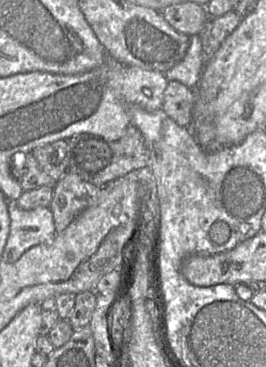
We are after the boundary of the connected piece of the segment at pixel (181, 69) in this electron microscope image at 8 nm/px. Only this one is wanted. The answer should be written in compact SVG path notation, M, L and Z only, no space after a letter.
M198 35L189 36L184 58L164 73L167 81L179 81L192 90L196 88L203 70L202 44Z

